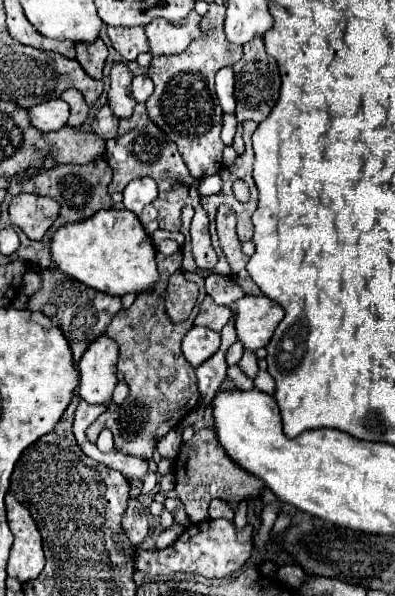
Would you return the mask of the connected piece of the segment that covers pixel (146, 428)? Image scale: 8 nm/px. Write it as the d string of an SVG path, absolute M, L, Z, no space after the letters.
M176 252L172 256L156 254L156 262L158 262L158 270L160 270L160 282L156 284L156 290L146 296L138 296L128 310L120 310L118 316L114 316L114 320L110 322L110 328L106 330L106 334L118 344L118 370L124 374L126 384L130 388L128 398L122 402L124 410L130 412L132 408L138 408L138 412L142 412L142 414L136 414L136 412L126 414L126 412L122 412L122 408L118 412L106 410L104 414L100 414L96 418L96 422L86 432L88 440L96 442L98 434L104 428L108 428L114 434L116 450L120 450L128 456L138 456L142 460L152 458L156 444L164 438L164 434L168 434L174 426L180 424L180 420L196 406L196 402L200 398L194 366L188 364L188 360L184 360L184 354L180 352L180 342L186 336L186 332L194 326L192 322L194 322L206 296L205 279L192 278L199 286L197 302L186 322L174 324L166 314L164 294L166 294L168 278L174 272L182 270L182 258L180 258L180 252Z

